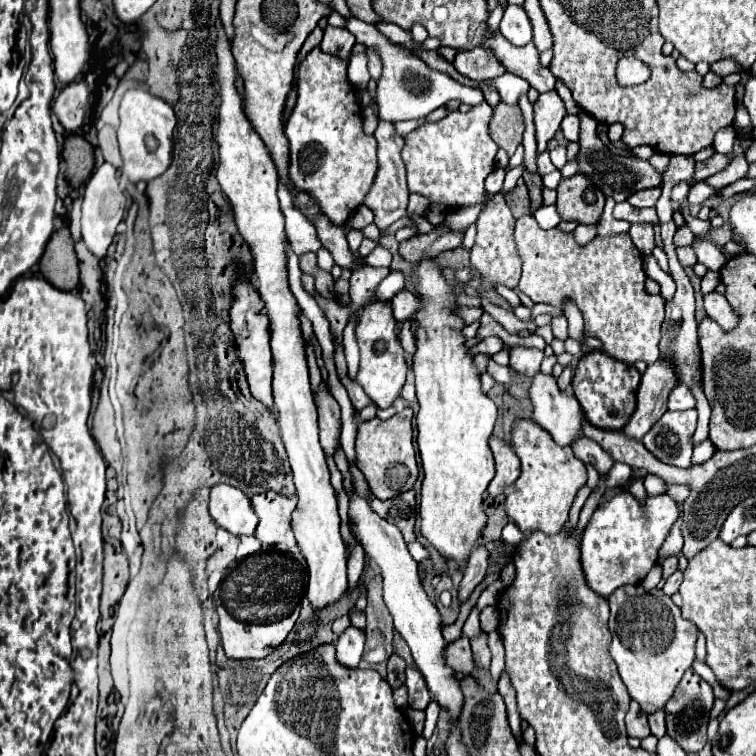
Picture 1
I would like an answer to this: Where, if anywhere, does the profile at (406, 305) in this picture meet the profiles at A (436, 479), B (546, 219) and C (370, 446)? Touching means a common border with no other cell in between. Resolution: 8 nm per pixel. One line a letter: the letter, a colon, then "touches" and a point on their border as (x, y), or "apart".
A: touches (421, 306)
B: apart
C: apart

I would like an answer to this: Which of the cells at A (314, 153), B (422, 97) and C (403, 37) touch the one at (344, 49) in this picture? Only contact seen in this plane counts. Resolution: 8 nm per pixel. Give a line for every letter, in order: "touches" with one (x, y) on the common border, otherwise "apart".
A: touches (332, 54)
B: touches (351, 33)
C: apart

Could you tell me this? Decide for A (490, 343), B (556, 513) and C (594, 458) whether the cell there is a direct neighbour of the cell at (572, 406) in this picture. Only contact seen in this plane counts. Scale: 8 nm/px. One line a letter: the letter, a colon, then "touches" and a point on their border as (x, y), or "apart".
A: apart
B: touches (549, 433)
C: touches (575, 438)

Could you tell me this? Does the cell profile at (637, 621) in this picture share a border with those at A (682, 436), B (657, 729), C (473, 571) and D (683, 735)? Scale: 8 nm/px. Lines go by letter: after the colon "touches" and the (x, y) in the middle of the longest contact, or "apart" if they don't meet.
A: apart
B: touches (654, 711)
C: apart
D: touches (675, 687)

